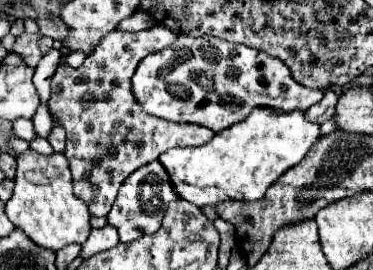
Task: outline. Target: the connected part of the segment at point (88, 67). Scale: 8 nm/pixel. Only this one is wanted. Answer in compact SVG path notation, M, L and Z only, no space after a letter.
M153 25L137 33L113 31L99 41L81 67L74 69L61 63L51 77L49 107L57 123L67 131L65 157L73 173L73 189L95 217L103 217L111 211L119 185L135 169L157 160L171 147L203 145L215 137L211 129L201 125L169 123L151 117L131 95L131 77L139 61L149 53L169 47L175 39L177 35L163 25Z

